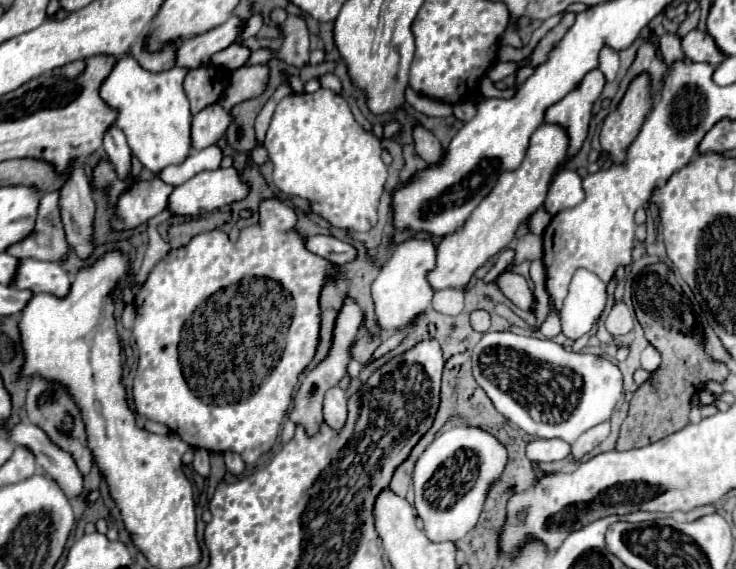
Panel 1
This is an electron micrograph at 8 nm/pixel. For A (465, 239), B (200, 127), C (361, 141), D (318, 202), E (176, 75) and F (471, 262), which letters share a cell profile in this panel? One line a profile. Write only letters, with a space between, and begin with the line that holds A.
A F
B
C D
E

